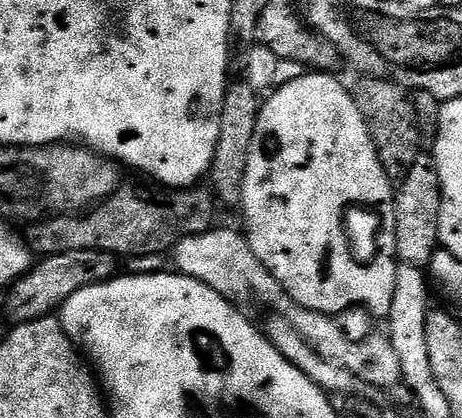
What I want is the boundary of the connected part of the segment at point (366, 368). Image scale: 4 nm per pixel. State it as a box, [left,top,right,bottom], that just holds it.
[174,227,403,391]

